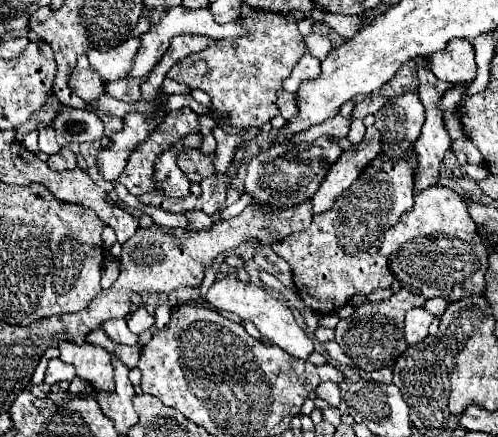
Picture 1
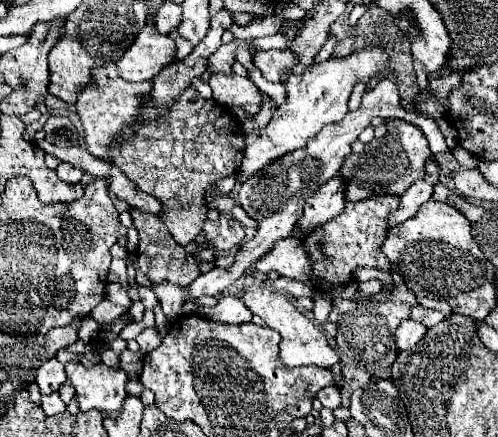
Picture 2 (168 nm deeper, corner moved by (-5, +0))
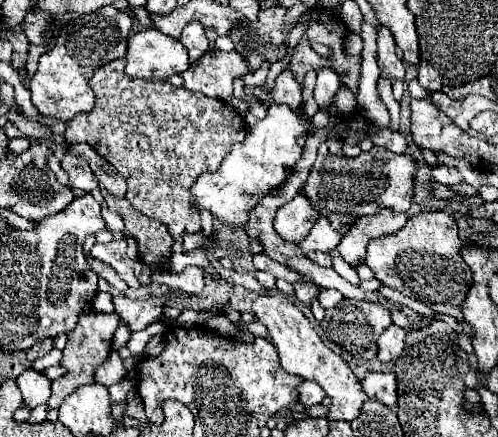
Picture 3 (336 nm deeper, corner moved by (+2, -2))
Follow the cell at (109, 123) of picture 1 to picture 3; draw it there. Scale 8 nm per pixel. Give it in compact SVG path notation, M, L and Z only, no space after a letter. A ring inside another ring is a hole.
M125 58L113 60L101 66L89 86L93 88L97 102L91 112L75 116L67 122L65 138L69 144L87 142L99 156L117 168L117 172L127 180L125 198L145 216L165 224L167 232L179 240L185 232L199 232L201 220L199 212L189 204L189 186L201 172L217 172L223 156L229 148L239 142L239 126L245 126L243 116L223 100L209 98L201 92L191 92L187 88L173 88L167 84L155 86L155 80L129 78L125 72Z

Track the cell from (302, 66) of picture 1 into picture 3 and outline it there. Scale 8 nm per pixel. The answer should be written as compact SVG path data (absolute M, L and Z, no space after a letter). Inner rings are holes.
M207 52L199 62L191 64L181 76L185 88L193 92L203 92L211 98L229 100L233 80L249 72L249 62L235 52Z

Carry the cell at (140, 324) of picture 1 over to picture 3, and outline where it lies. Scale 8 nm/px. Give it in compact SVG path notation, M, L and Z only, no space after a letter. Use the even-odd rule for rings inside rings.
M113 240L109 244L95 244L93 250L91 250L91 256L93 258L101 258L103 262L109 262L117 270L117 274L127 282L129 288L139 290L141 284L139 284L139 280L133 274L133 260L127 258L125 250L127 250L127 242L125 240L119 240L119 242Z

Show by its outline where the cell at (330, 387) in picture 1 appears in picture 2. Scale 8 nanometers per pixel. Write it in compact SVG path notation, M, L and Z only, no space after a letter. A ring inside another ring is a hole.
M326 386L326 388L322 388L316 398L318 398L318 400L322 402L322 406L328 408L328 410L334 410L334 408L340 406L340 392L338 392L336 386Z

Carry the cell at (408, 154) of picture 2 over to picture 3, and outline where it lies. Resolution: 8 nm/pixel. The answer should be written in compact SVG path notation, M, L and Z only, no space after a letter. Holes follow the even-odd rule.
M321 144L315 168L305 182L303 192L315 204L315 208L327 216L339 234L345 234L353 226L357 214L377 214L383 206L391 206L395 212L409 210L415 198L415 178L417 160L411 154L395 154L387 148L373 148L357 158L341 158ZM365 202L365 204L361 204Z

